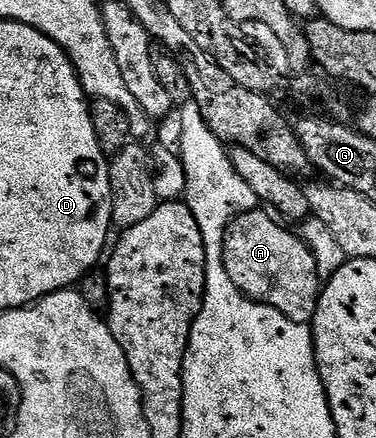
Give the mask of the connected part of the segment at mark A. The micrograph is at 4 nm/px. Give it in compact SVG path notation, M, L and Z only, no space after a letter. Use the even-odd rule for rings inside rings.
M260 207L233 217L224 233L226 275L251 301L282 311L286 319L308 323L316 313L322 278L316 273L314 257L306 243L293 230L291 233L283 227L288 228Z

